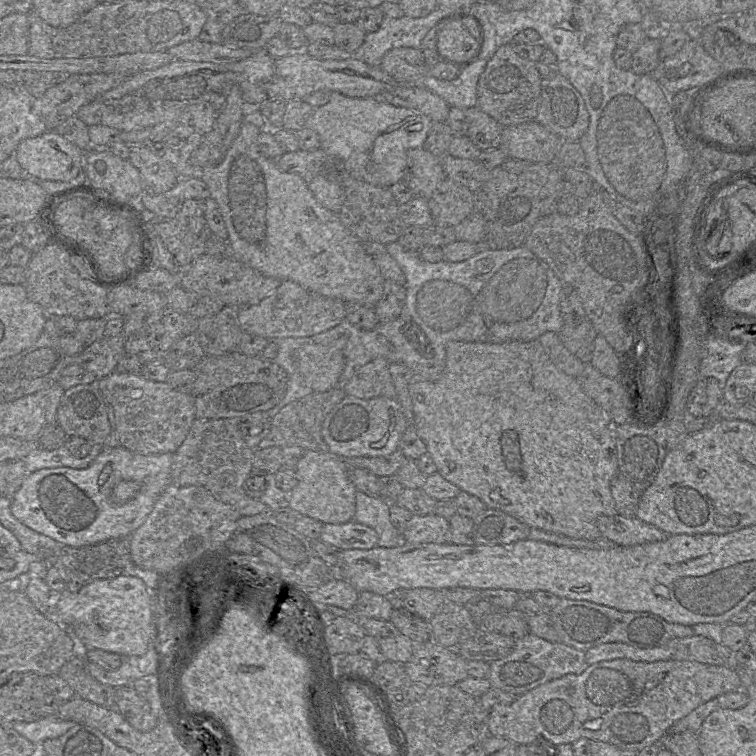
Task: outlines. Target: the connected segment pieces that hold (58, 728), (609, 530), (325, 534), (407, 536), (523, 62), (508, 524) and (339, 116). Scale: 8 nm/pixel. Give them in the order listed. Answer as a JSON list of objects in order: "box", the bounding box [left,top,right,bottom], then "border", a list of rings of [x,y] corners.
[{"box":[10,716,77,746],"border":[[[48,716],[34,722],[16,722],[10,727],[36,746],[47,739],[62,736],[77,723],[60,716]]]},{"box":[597,514,667,546],"border":[[[620,514],[600,516],[597,526],[603,538],[609,539],[617,546],[634,546],[657,542],[667,536],[660,529],[645,523],[637,517],[624,517]]]},{"box":[320,520,378,550],"border":[[[354,520],[343,524],[324,524],[320,540],[339,550],[371,549],[378,545],[377,533]]]},{"box":[402,513,450,543],"border":[[[436,513],[412,515],[402,537],[408,543],[450,543],[449,519]]]},{"box":[477,43,542,127],"border":[[[513,43],[501,46],[479,77],[477,106],[503,127],[535,120],[540,104],[542,83],[536,63],[518,55],[513,49]]]},{"box":[473,508,531,545],"border":[[[487,508],[473,519],[476,545],[506,545],[528,538],[531,527],[498,509]]]},{"box":[305,92,433,187],"border":[[[330,92],[327,104],[315,107],[305,128],[314,130],[320,139],[320,148],[340,159],[346,171],[355,179],[381,187],[390,187],[402,181],[409,150],[423,146],[433,121],[416,110],[396,107],[379,98],[352,98],[339,92]]]}]

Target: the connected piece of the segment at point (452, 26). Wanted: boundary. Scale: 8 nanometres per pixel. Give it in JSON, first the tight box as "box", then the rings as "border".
{"box":[438,21,477,62],"border":[[[451,21],[440,28],[438,48],[443,58],[456,62],[468,62],[477,52],[477,42],[464,25]]]}

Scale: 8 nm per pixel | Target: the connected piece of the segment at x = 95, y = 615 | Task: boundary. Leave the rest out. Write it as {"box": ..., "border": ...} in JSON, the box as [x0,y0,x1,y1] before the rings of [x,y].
{"box":[53,574,157,657],"border":[[[121,574],[108,579],[85,582],[76,593],[65,589],[53,599],[53,611],[54,616],[71,631],[82,649],[100,649],[123,657],[141,656],[153,647],[157,634],[154,600],[157,602],[157,593],[151,591],[142,579]]]}

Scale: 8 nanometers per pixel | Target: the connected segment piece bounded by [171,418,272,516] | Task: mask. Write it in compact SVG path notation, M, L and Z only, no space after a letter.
M195 419L183 444L173 453L171 483L177 486L198 486L207 489L216 499L235 508L241 516L272 512L259 499L248 496L244 482L253 470L255 449L244 442L239 419Z

